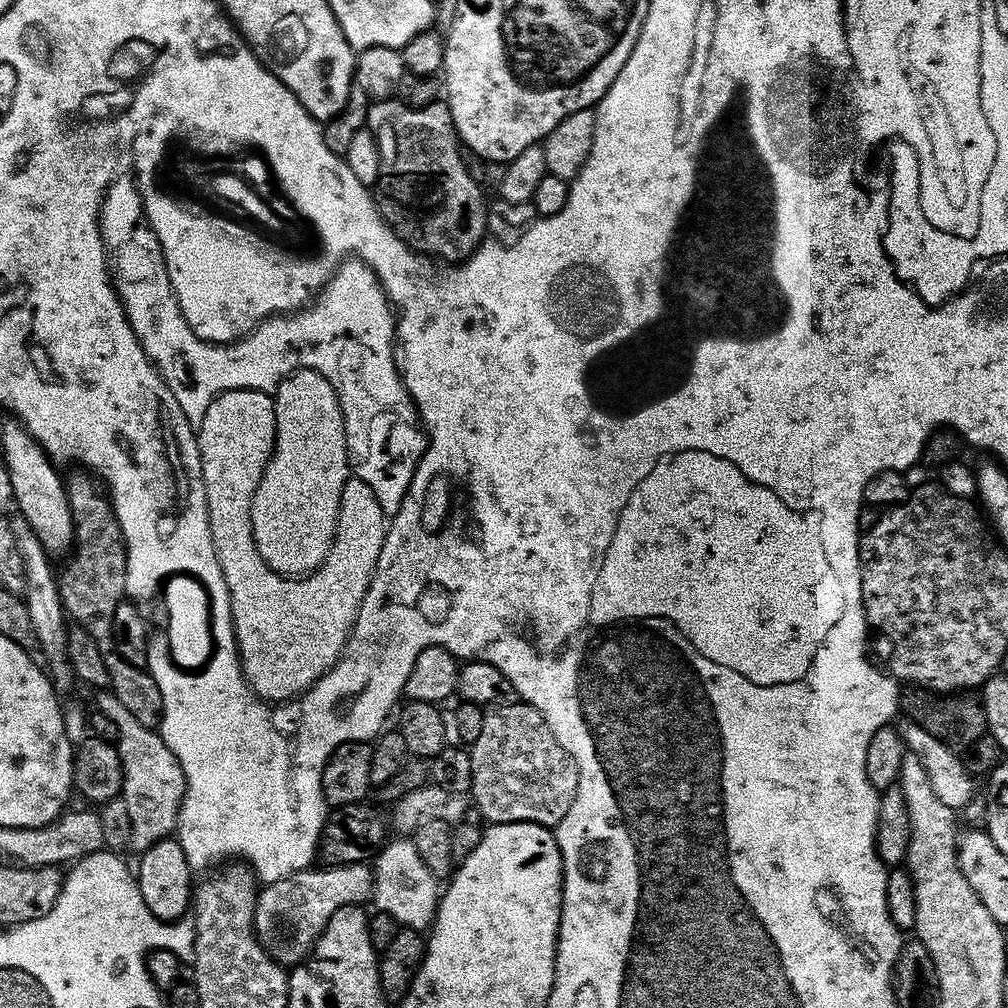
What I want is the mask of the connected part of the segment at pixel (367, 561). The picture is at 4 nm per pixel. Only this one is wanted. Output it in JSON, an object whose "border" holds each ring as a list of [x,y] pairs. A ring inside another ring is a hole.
{"border":[[[249,388],[230,390],[229,392],[223,392],[220,396],[216,396],[214,402],[210,402],[210,406],[206,406],[206,414],[202,414],[202,422],[195,429],[196,445],[200,451],[200,461],[202,462],[202,482],[206,486],[206,506],[204,510],[210,526],[210,538],[214,542],[214,554],[218,558],[218,566],[222,566],[222,578],[226,582],[226,590],[230,598],[232,625],[236,631],[236,651],[240,653],[240,669],[243,670],[244,679],[247,680],[259,699],[265,702],[292,702],[303,696],[312,685],[320,681],[334,667],[344,652],[344,647],[348,644],[348,636],[352,633],[352,627],[356,621],[356,615],[362,606],[362,598],[374,578],[374,570],[378,566],[378,554],[382,554],[382,546],[388,533],[389,521],[386,519],[386,513],[382,510],[382,506],[378,506],[378,498],[374,494],[374,490],[370,490],[370,486],[366,482],[350,478],[342,486],[336,533],[333,536],[333,542],[325,556],[325,560],[316,569],[309,572],[308,575],[302,575],[299,578],[289,578],[274,571],[263,560],[252,537],[251,500],[254,498],[254,492],[258,489],[259,480],[263,478],[263,471],[266,470],[267,462],[275,448],[275,432],[275,402],[273,397],[268,392],[259,392]]]}

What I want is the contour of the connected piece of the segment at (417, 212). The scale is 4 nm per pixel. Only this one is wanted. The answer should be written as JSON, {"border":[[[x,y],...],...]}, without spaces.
{"border":[[[397,98],[380,100],[377,104],[375,101],[368,105],[366,128],[372,132],[380,152],[381,170],[374,185],[374,205],[384,221],[421,256],[444,260],[440,262],[467,260],[480,247],[488,231],[489,201],[484,200],[485,189],[464,166],[465,153],[447,103],[412,107]]]}

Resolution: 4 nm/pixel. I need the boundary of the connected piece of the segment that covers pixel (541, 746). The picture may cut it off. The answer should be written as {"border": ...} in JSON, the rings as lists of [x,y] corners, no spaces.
{"border":[[[523,702],[497,704],[485,711],[482,734],[470,745],[470,766],[470,800],[489,825],[534,822],[555,829],[566,818],[578,790],[572,755],[554,738],[546,718]]]}

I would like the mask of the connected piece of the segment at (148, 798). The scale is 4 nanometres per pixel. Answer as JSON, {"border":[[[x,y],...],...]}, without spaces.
{"border":[[[111,690],[99,693],[95,707],[118,726],[118,738],[114,742],[124,767],[122,798],[126,802],[130,844],[137,853],[144,852],[154,842],[169,839],[176,831],[176,819],[184,801],[184,771],[178,758],[170,751],[167,742],[156,728],[147,728],[114,698]]]}

